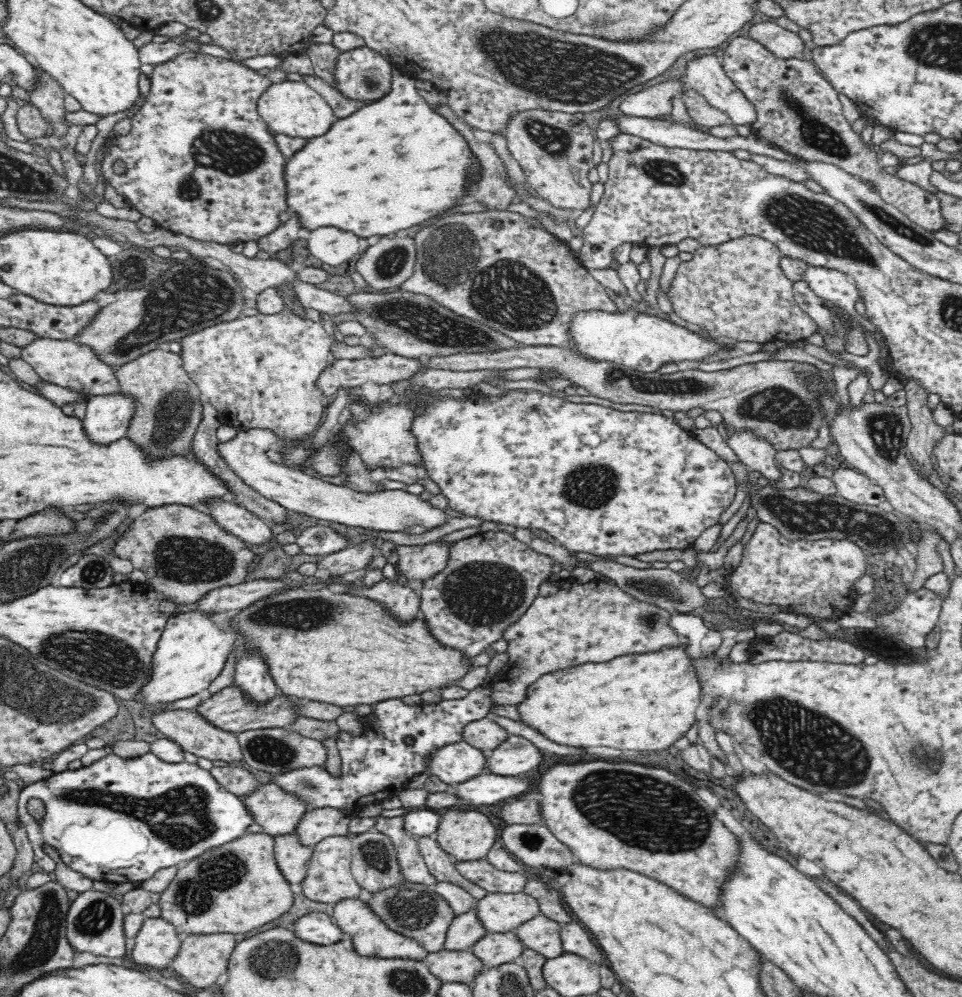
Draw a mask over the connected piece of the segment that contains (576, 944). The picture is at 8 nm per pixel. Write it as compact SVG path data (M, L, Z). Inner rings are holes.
M572 921L570 924L562 924L561 939L565 952L578 954L600 966L604 965L606 955L592 942L580 923Z

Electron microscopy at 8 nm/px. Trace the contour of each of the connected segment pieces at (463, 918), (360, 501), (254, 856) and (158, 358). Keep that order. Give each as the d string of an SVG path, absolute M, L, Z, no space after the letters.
M476 906L468 912L459 914L451 922L447 930L444 949L466 950L473 947L483 936L488 934L486 927L482 924L477 914Z
M267 428L238 430L236 438L219 444L219 453L228 466L249 487L272 500L286 511L312 516L318 520L332 521L352 527L361 527L379 532L410 532L412 528L424 528L431 531L447 524L445 510L434 507L430 501L423 500L418 494L411 494L404 489L386 489L376 493L356 491L349 486L336 485L314 476L308 476L298 470L290 470L270 462L266 456L268 448L274 448L278 435Z
M250 833L231 843L213 848L203 855L179 864L174 880L161 892L161 917L175 926L181 935L207 935L216 932L244 934L280 918L293 905L295 893L284 878L275 859L275 840L268 833Z
M154 349L115 368L120 393L133 396L136 408L126 436L152 456L188 454L193 438L202 420L201 392L188 376L182 357L171 351Z

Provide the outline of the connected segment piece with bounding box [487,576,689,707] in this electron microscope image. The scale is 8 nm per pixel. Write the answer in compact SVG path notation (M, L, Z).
M571 576L566 580L558 580L551 584L542 583L539 595L531 607L514 623L514 626L510 626L504 632L504 639L508 640L507 651L510 659L503 669L487 682L492 691L493 704L517 707L527 699L527 688L532 683L535 683L541 676L568 667L586 664L586 662L596 662L596 664L608 662L616 656L652 652L652 650L678 646L678 644L688 649L688 638L679 636L669 626L671 614L670 611L652 604L640 602L624 593L615 584L608 584L597 578L583 583L582 580Z

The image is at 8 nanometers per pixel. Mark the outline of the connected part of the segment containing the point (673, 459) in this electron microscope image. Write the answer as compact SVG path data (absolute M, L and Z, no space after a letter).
M540 391L531 392L511 392L504 396L488 396L483 394L476 394L467 398L453 398L444 397L440 400L434 400L430 406L426 406L426 410L423 411L421 416L417 416L413 422L411 428L412 434L417 438L417 445L422 453L422 460L424 461L425 468L429 474L429 478L434 480L438 486L440 486L444 496L448 498L448 503L450 509L462 513L466 516L478 516L478 518L483 518L484 521L493 520L496 523L511 524L516 526L516 528L536 528L538 530L546 531L550 536L556 539L556 543L562 545L567 550L572 550L574 552L586 552L598 557L618 557L618 556L628 556L634 557L636 554L644 554L645 552L652 552L652 550L682 550L693 545L694 541L698 536L701 535L706 528L714 526L717 524L722 516L722 513L729 508L734 500L736 493L736 480L735 474L731 469L731 465L726 463L722 458L718 457L714 451L706 447L702 442L696 439L690 431L684 430L674 417L667 417L660 413L642 413L633 411L618 411L610 407L604 407L598 404L589 403L574 403L566 401L562 398L554 397L551 395L545 395Z

